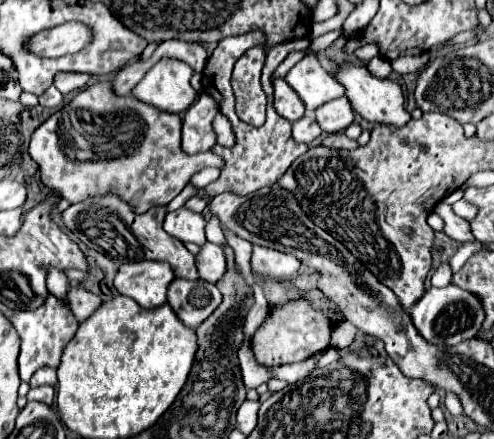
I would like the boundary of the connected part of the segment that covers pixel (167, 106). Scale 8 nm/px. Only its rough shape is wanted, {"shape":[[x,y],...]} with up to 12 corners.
{"shape":[[163,58],[131,94],[171,114],[197,98],[187,64]]}

